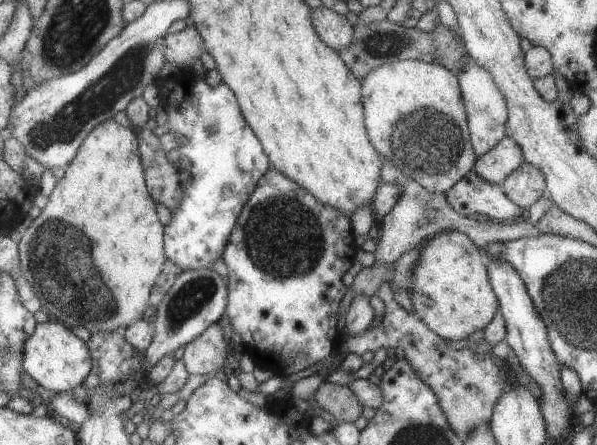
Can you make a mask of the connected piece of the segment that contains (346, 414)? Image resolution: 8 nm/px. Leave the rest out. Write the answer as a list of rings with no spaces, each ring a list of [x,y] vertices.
[[[324,381],[313,396],[321,409],[331,413],[338,423],[355,423],[362,416],[362,405],[348,386]]]

